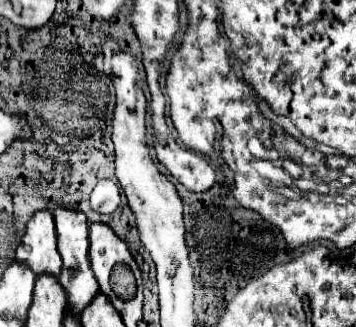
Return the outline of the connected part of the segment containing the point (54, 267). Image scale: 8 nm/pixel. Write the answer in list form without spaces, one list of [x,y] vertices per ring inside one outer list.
[[[36,211],[26,223],[26,233],[16,249],[16,259],[26,263],[36,275],[48,273],[58,277],[62,257],[56,249],[56,227],[50,211]]]

